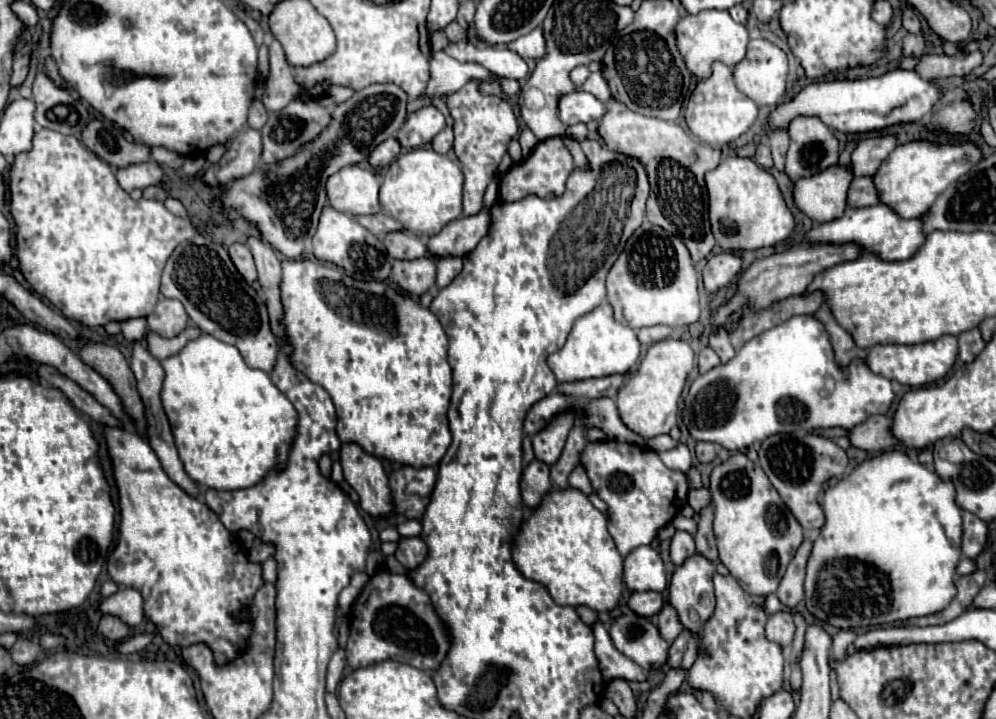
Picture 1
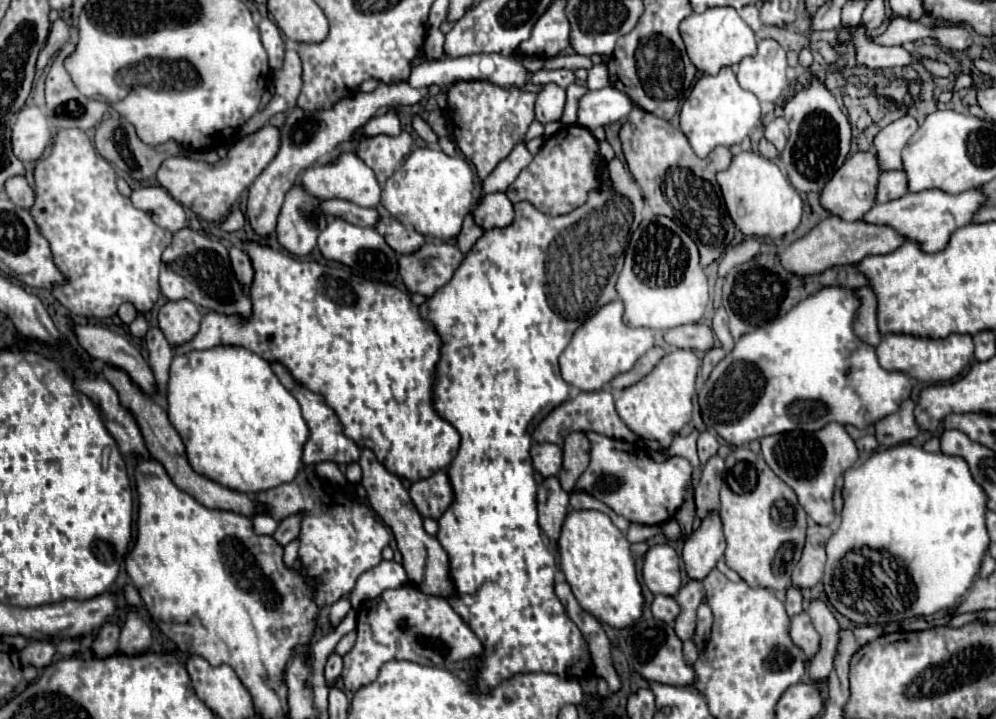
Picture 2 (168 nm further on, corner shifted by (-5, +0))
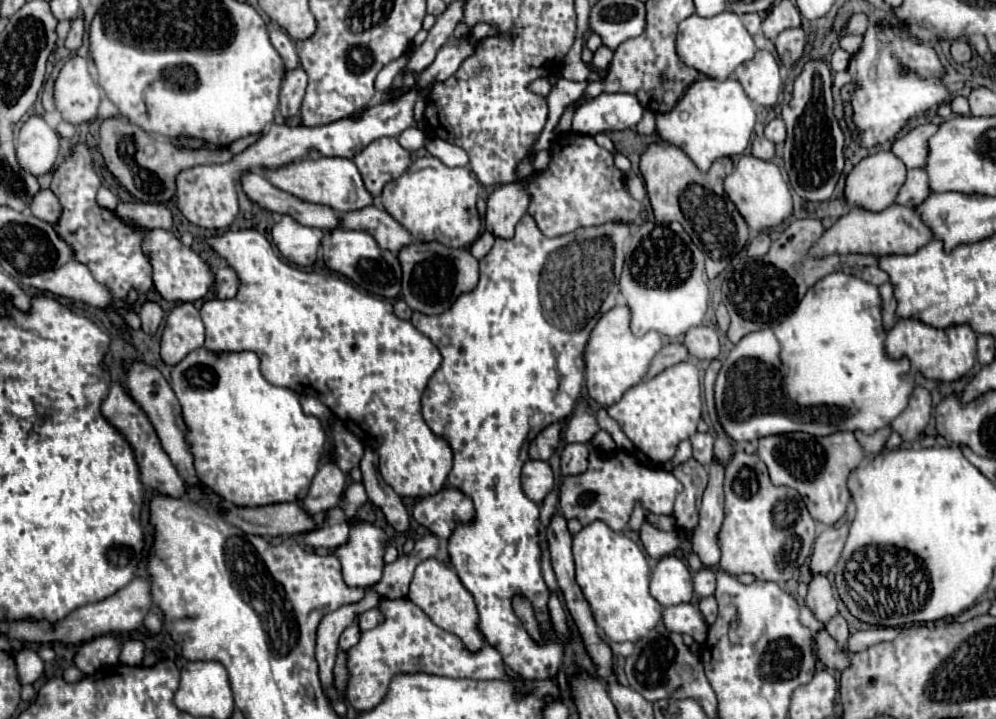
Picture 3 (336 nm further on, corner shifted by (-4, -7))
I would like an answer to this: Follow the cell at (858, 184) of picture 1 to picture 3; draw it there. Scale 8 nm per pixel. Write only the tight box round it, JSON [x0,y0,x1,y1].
[898,169,930,205]

